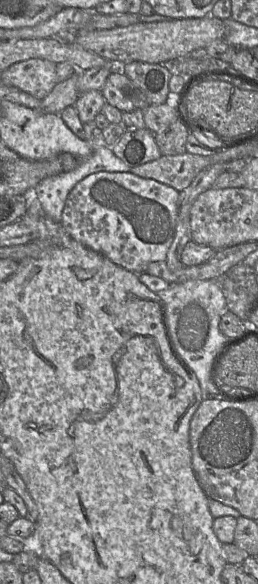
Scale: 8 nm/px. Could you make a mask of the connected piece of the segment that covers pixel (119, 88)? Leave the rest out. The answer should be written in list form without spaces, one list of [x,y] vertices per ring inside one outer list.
[[[121,69],[111,71],[101,92],[105,101],[121,112],[146,109],[150,105],[143,91]]]

